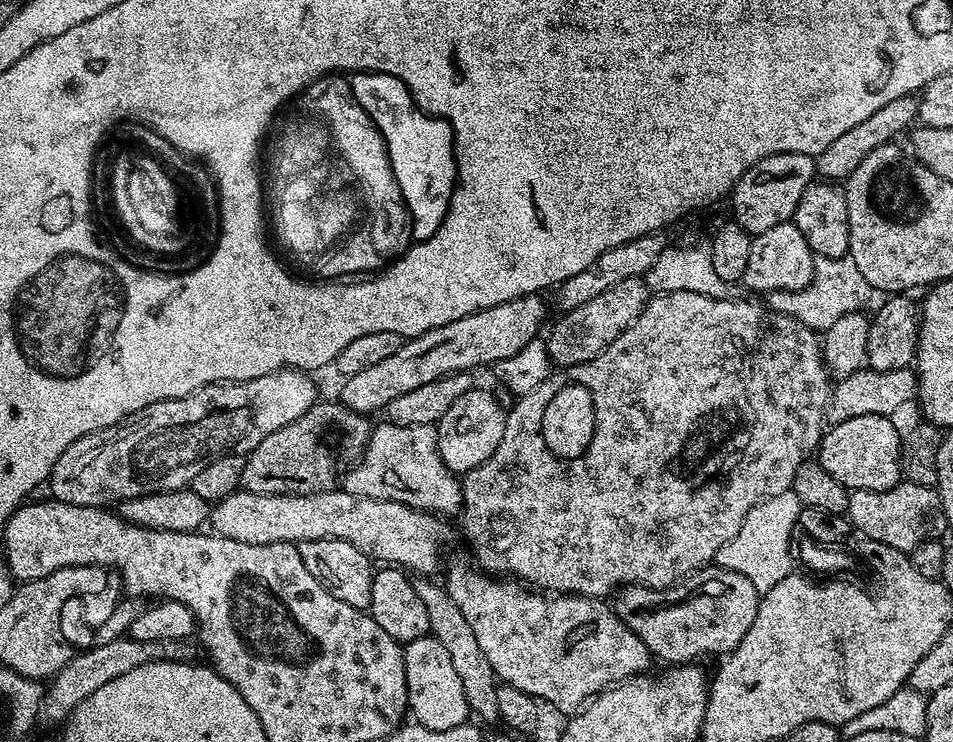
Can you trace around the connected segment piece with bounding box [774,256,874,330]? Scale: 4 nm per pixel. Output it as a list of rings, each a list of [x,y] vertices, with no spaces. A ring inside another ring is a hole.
[[[822,256],[813,263],[812,281],[797,292],[775,293],[774,308],[785,316],[793,316],[799,324],[810,329],[825,330],[843,315],[866,309],[871,296],[874,296],[874,289],[868,285],[866,278],[862,278],[862,270],[854,266],[852,259],[835,260]]]

